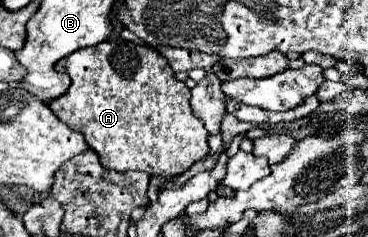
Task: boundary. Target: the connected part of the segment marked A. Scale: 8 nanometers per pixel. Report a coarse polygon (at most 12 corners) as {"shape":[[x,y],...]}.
{"shape":[[148,46],[55,64],[50,110],[106,170],[174,178],[210,152],[190,90]]}

